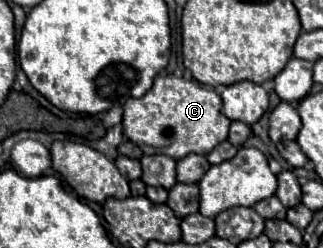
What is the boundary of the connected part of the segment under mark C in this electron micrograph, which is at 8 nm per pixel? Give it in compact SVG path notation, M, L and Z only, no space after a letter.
M158 75L154 79L152 89L142 95L140 99L130 97L124 103L124 119L122 119L122 127L124 127L124 135L136 143L136 145L148 145L160 151L154 153L164 153L172 159L182 159L190 153L198 153L198 155L206 155L210 153L218 143L226 141L228 137L228 127L230 127L230 119L226 115L222 115L222 99L216 91L206 89L204 85L200 85L198 81L186 81L182 77L176 75Z

